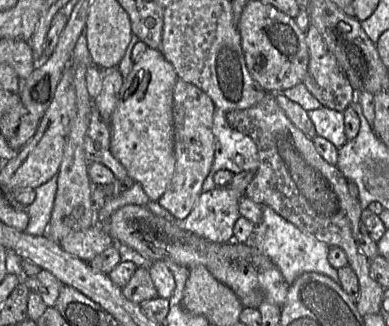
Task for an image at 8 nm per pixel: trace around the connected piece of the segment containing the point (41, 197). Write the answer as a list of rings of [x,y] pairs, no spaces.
[[[57,174],[35,189],[35,200],[31,205],[26,207],[29,224],[24,232],[36,236],[46,235],[56,191]]]

